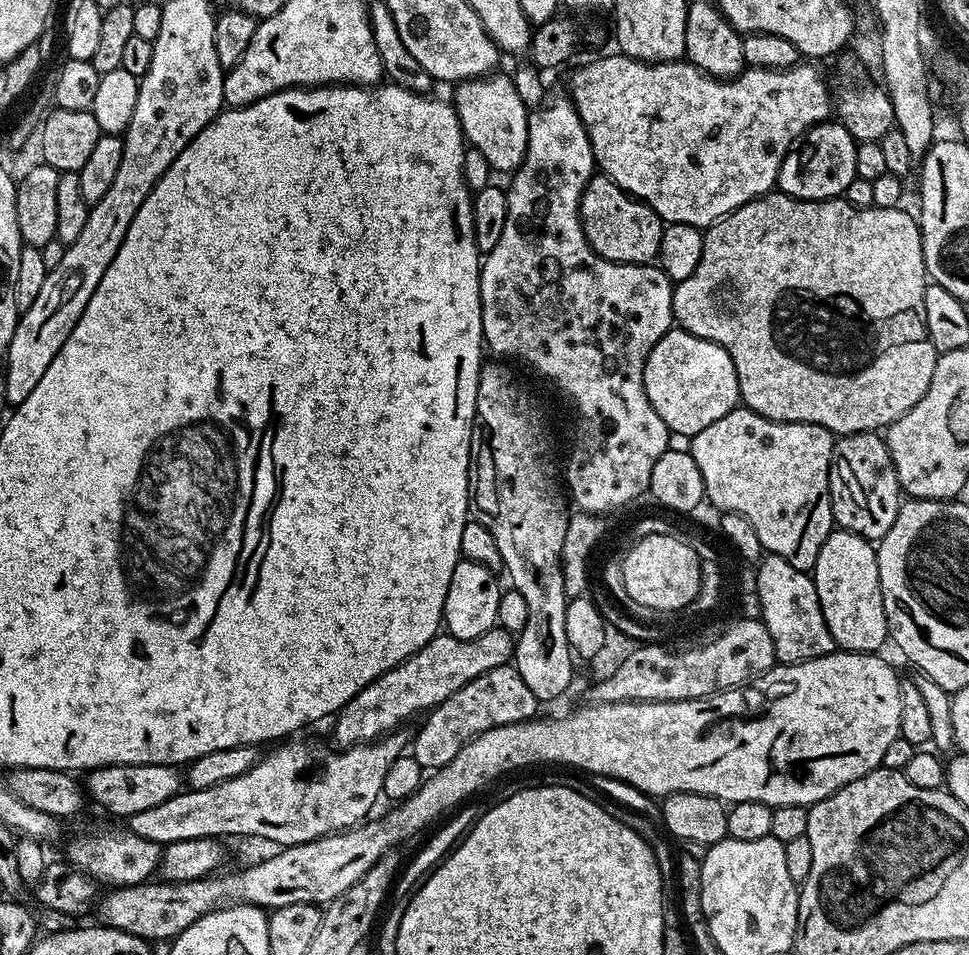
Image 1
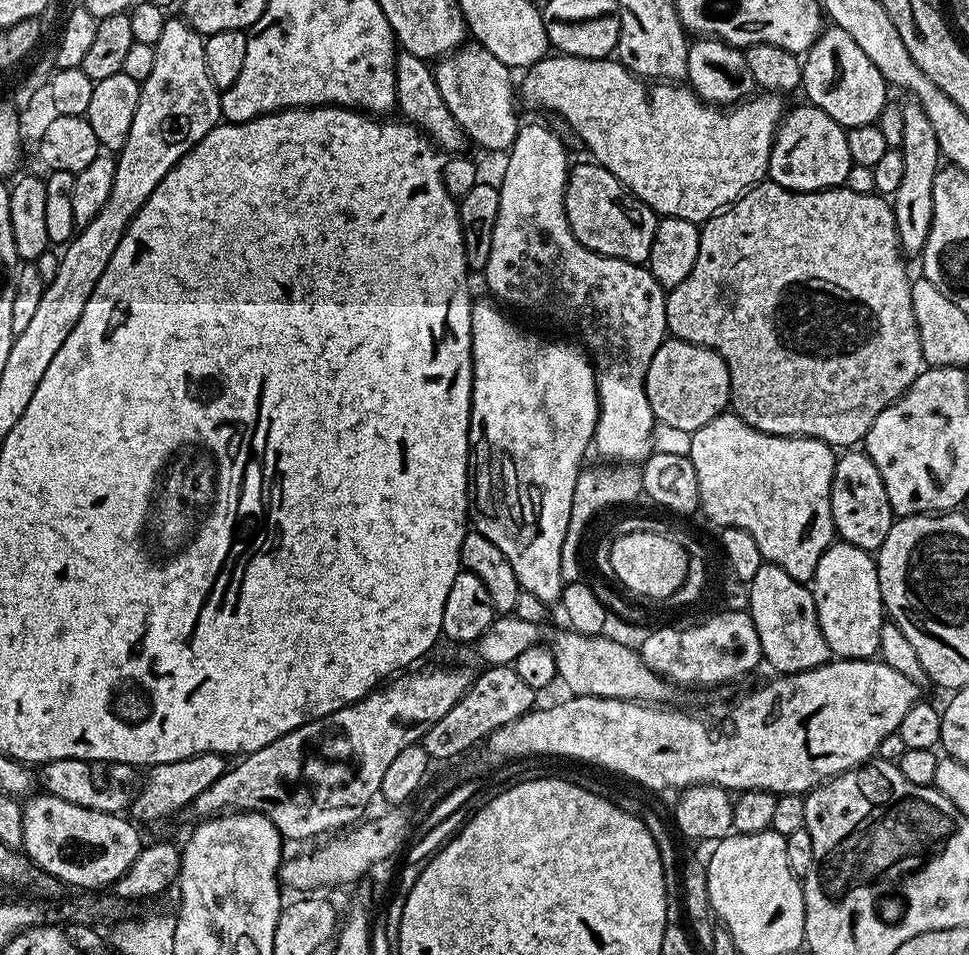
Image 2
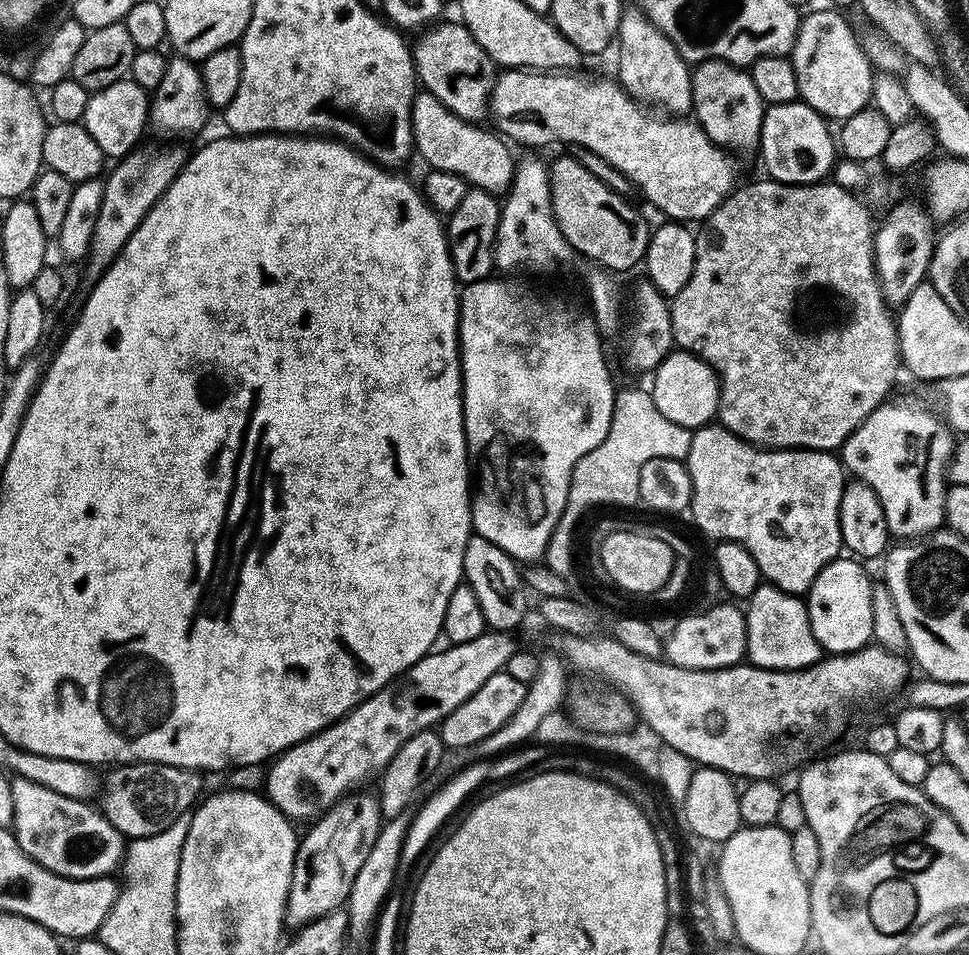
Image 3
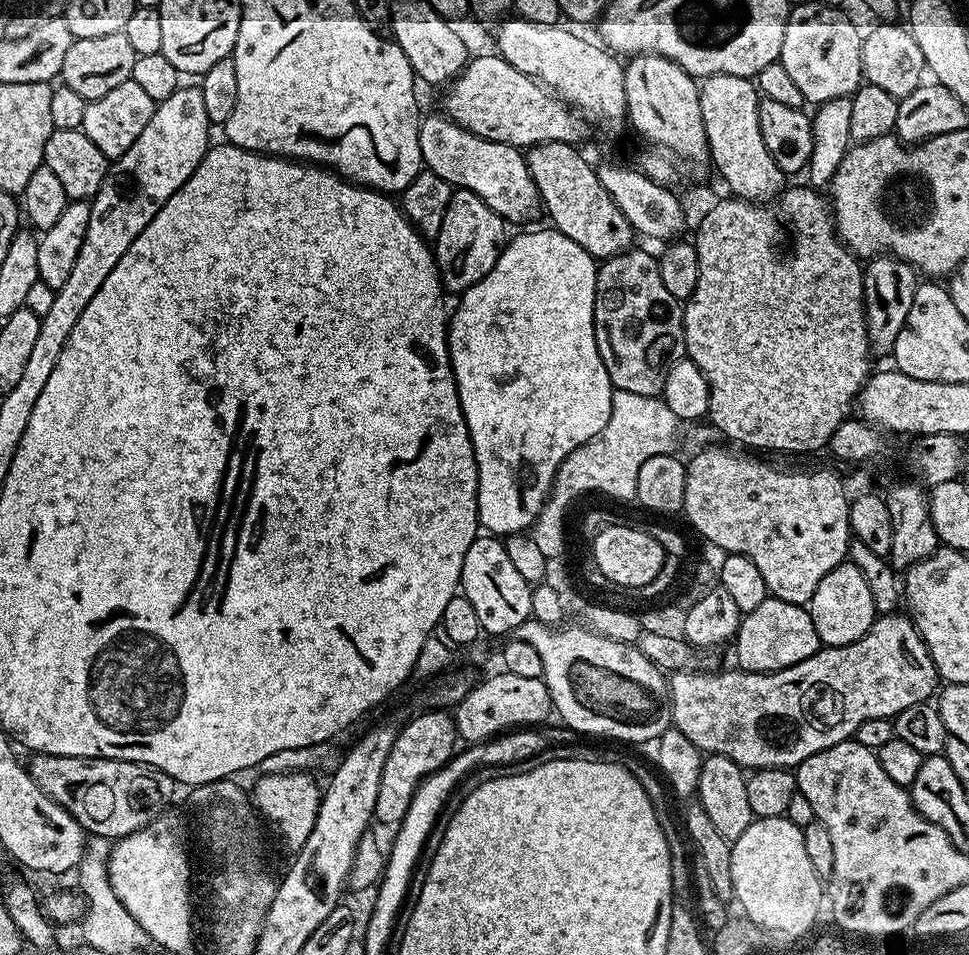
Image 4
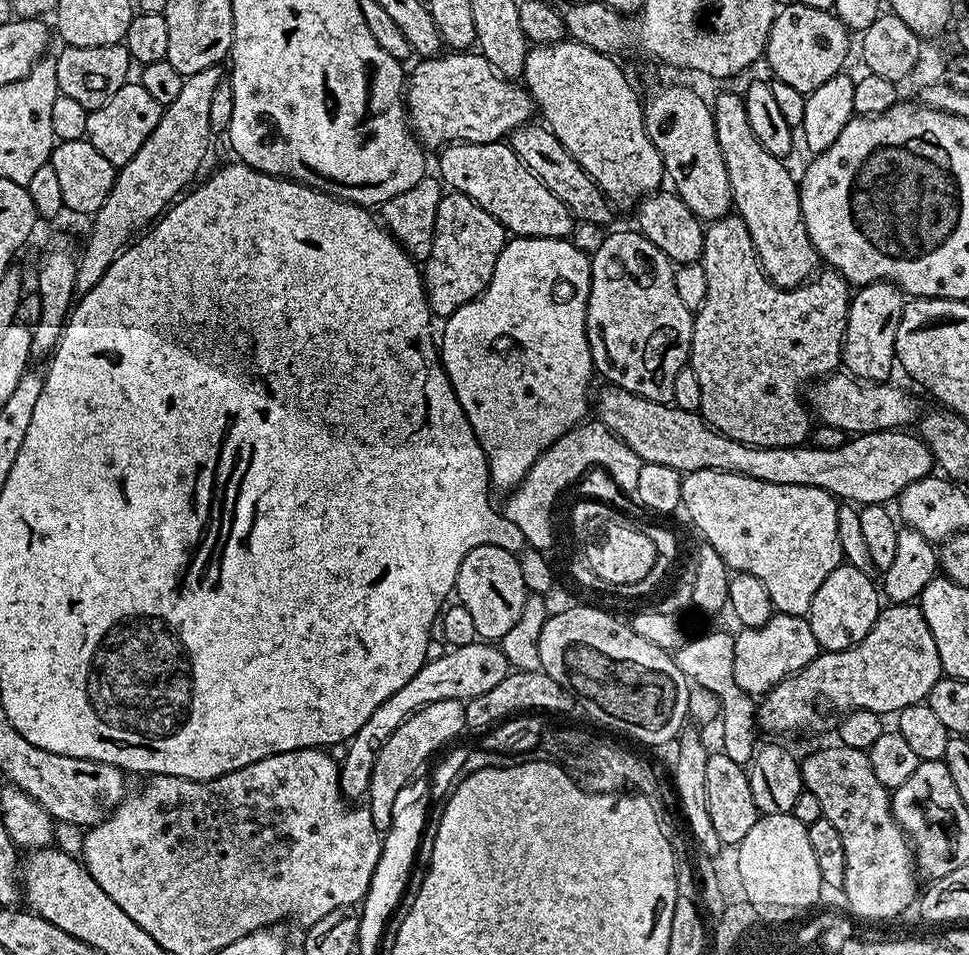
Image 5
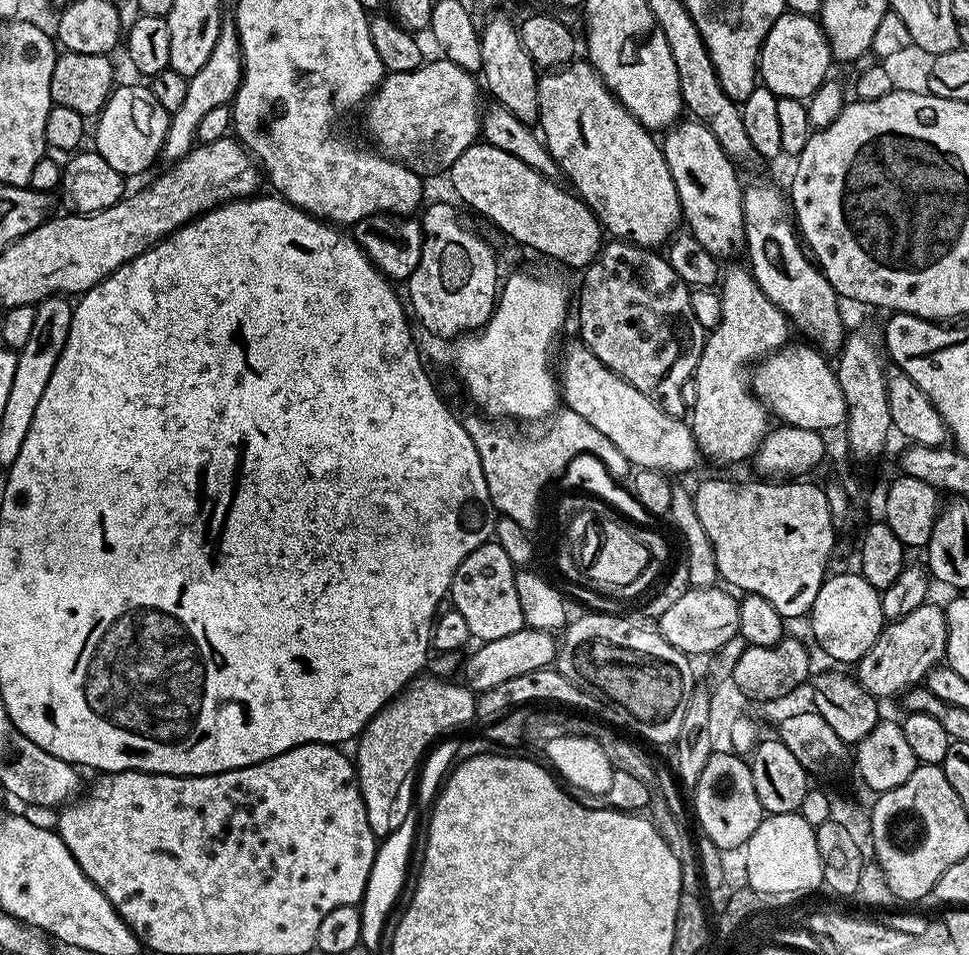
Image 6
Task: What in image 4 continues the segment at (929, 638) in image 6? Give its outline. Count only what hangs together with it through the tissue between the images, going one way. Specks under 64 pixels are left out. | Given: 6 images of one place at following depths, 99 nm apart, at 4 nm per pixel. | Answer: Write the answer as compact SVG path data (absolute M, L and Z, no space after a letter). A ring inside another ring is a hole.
M880 614L872 621L870 630L862 638L858 638L852 644L847 644L841 648L829 648L822 646L810 658L798 662L789 668L783 668L777 672L746 672L735 670L736 672L692 672L693 670L673 671L667 677L668 682L668 705L672 707L672 724L681 731L694 744L696 748L704 754L719 754L728 756L734 763L739 764L745 770L755 770L758 768L786 768L795 769L810 754L818 754L830 746L838 746L838 742L853 739L862 726L862 722L870 722L874 718L883 720L895 718L899 712L906 710L906 706L918 706L933 699L938 688L938 677L936 667L930 658L930 650L926 646L924 639L920 637L920 631L916 629L916 623L907 615L901 614Z

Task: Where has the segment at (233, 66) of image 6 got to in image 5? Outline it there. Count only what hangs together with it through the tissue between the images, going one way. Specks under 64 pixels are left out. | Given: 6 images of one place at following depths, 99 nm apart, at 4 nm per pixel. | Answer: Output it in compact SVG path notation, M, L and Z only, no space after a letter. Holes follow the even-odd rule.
M219 67L207 68L187 77L182 94L178 94L178 98L174 98L174 102L161 111L158 126L154 126L142 150L138 150L138 154L134 154L134 158L130 158L130 162L117 171L114 186L106 202L94 213L92 233L84 248L82 244L78 256L77 293L83 294L98 286L102 274L106 274L108 267L116 261L129 241L141 230L147 229L197 179L196 171L203 166L204 155L208 152L211 104L222 81L220 71Z

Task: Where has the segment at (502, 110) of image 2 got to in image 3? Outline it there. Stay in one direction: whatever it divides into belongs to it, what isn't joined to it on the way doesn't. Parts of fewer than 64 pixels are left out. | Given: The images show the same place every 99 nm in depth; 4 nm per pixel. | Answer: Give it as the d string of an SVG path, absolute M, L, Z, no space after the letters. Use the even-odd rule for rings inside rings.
M463 22L437 23L421 31L414 40L412 63L416 65L416 79L423 91L434 94L442 106L446 106L458 118L480 122L489 115L492 88L496 84L498 66L486 54L482 46L470 34Z

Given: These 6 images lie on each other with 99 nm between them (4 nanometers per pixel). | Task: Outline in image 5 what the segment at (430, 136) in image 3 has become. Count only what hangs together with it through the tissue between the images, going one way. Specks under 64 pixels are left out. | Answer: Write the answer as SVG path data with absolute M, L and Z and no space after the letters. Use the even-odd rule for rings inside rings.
M511 143L449 144L439 153L438 176L451 191L461 192L486 210L509 233L516 236L564 238L569 235L574 217L568 207L546 187L518 158Z

